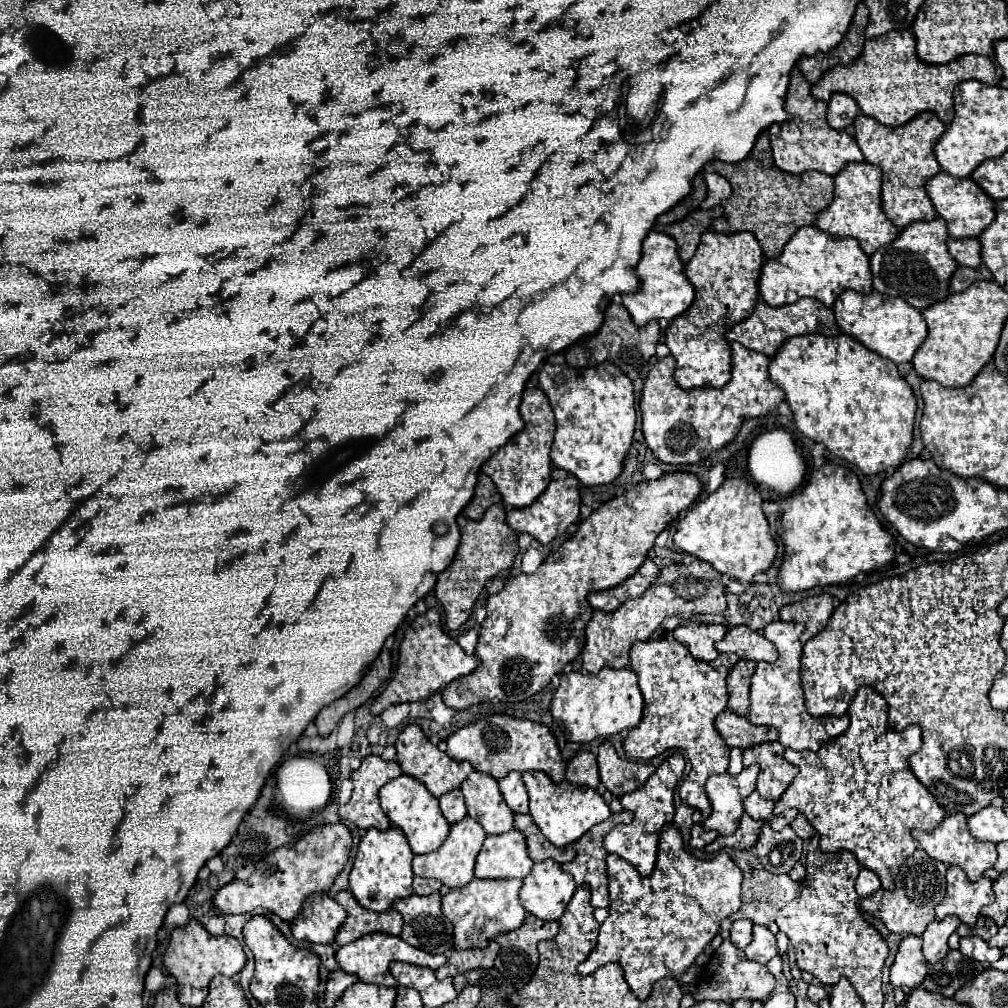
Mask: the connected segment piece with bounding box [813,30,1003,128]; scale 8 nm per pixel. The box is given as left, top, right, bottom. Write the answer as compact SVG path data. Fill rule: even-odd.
M911 30L903 32L887 32L877 40L867 40L861 58L857 58L851 66L835 66L813 86L813 96L827 102L831 94L843 92L851 96L865 116L875 118L877 122L897 128L913 120L921 112L933 112L941 118L943 124L951 124L955 116L953 90L959 82L979 80L983 84L999 84L1001 70L991 56L967 54L949 64L925 64L915 54L915 36Z

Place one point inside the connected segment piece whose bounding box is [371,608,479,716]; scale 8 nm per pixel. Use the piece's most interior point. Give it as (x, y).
(428, 659)

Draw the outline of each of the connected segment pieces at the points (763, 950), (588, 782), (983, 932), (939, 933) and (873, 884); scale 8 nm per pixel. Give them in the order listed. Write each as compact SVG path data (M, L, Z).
M757 924L753 926L753 942L745 948L745 954L747 958L759 964L767 964L771 958L779 954L777 940L767 926L757 926Z
M577 752L573 760L567 762L567 772L565 772L565 780L577 786L587 786L587 788L595 788L599 786L599 770L597 770L597 758L591 752Z
M981 916L979 920L977 920L977 924L969 930L969 934L971 936L979 936L979 938L983 938L983 940L989 940L991 936L995 936L997 934L997 926L995 926L995 922L991 922L989 918L985 918L985 916Z
M947 916L941 922L931 922L927 926L927 930L923 932L921 940L923 940L923 956L929 964L935 964L939 960L943 960L943 956L947 954L949 946L947 946L947 938L957 930L959 926L959 918L955 916Z
M861 868L859 876L857 876L857 882L855 882L855 888L857 888L857 894L861 898L865 896L871 896L873 892L877 892L881 888L881 882L879 882L879 876L875 876L875 872L867 870L867 868Z

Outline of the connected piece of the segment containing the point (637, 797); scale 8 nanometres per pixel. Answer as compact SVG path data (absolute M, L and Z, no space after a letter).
M681 754L671 756L669 760L665 760L653 776L649 776L649 780L635 792L629 792L625 796L621 796L621 804L625 810L633 812L633 822L629 826L619 824L615 826L607 838L605 838L605 848L609 850L609 854L619 854L621 858L625 858L629 864L633 864L633 868L641 874L641 876L649 876L655 860L657 860L657 846L659 846L659 832L667 822L673 822L673 794L675 788L683 776L685 770L685 760Z

